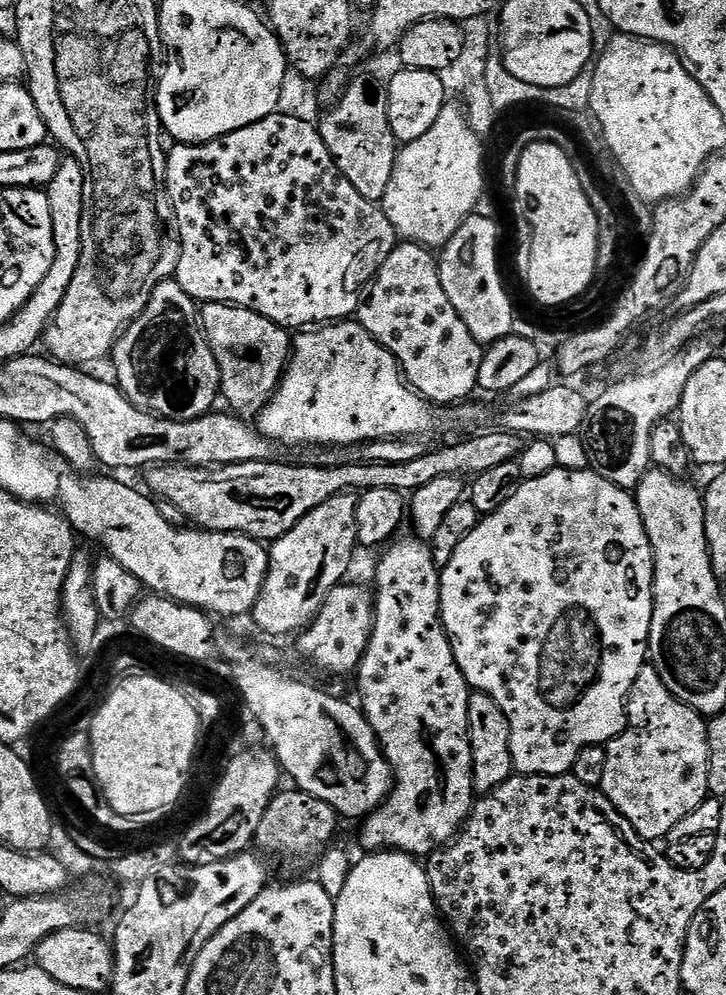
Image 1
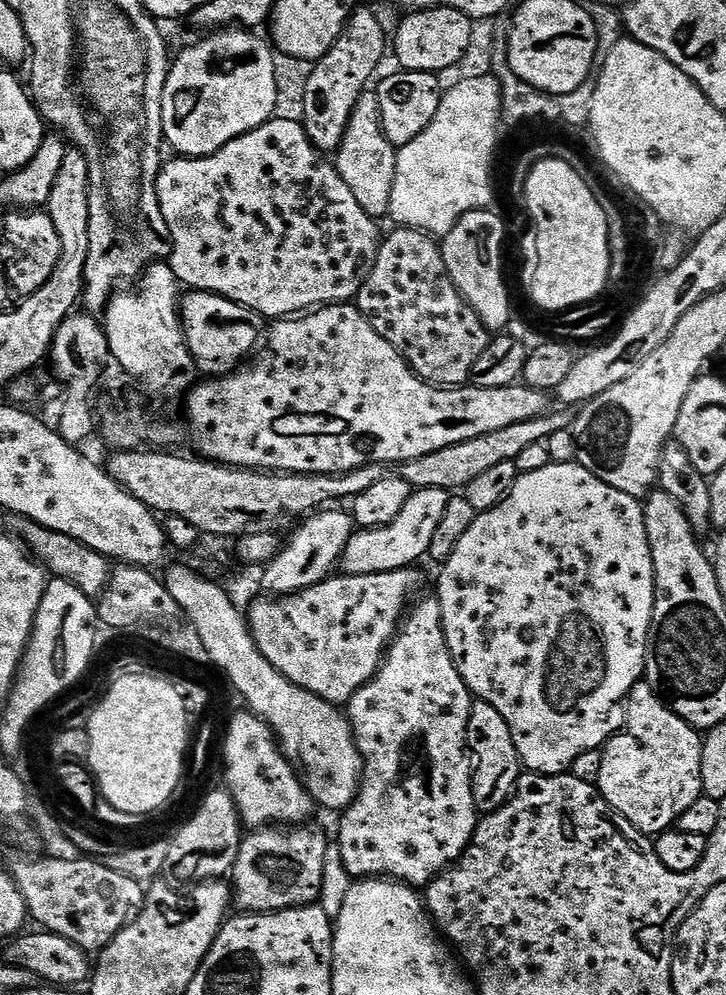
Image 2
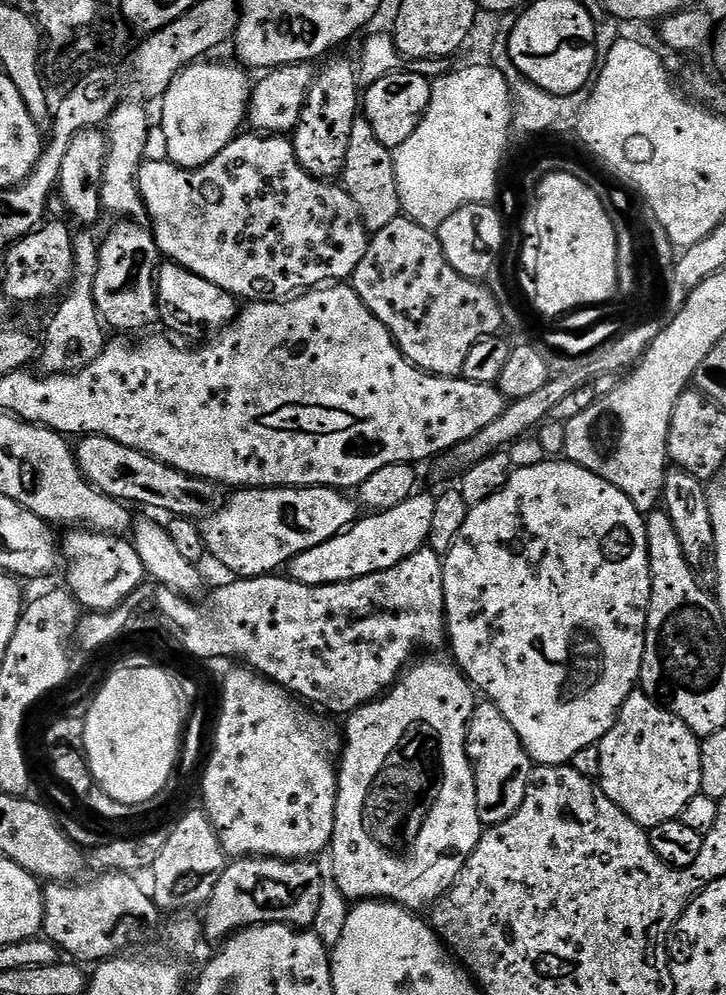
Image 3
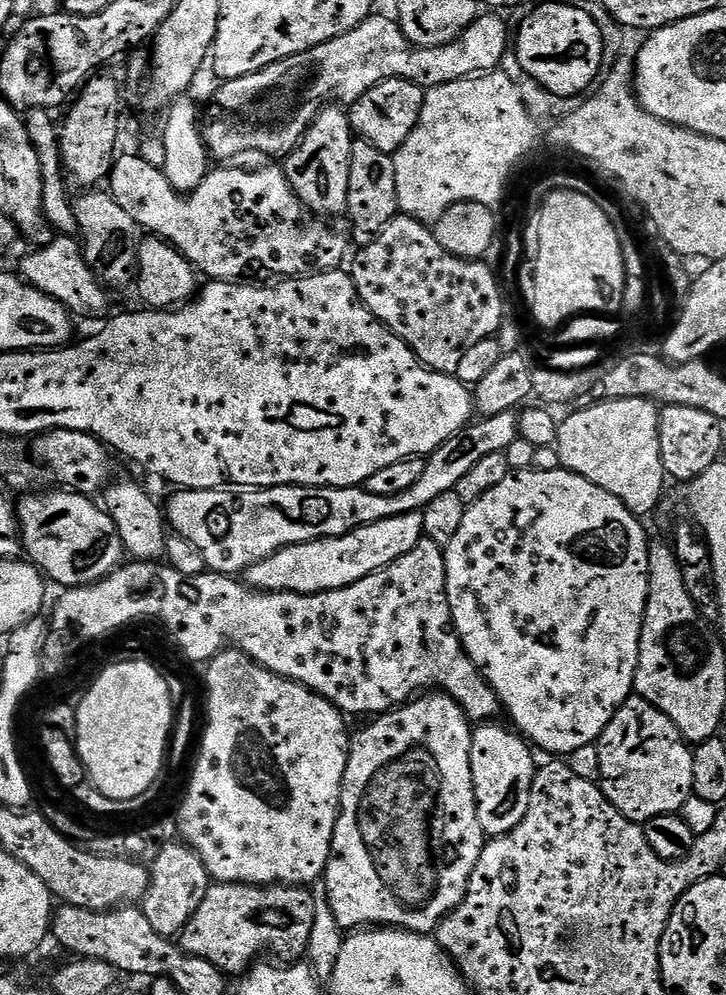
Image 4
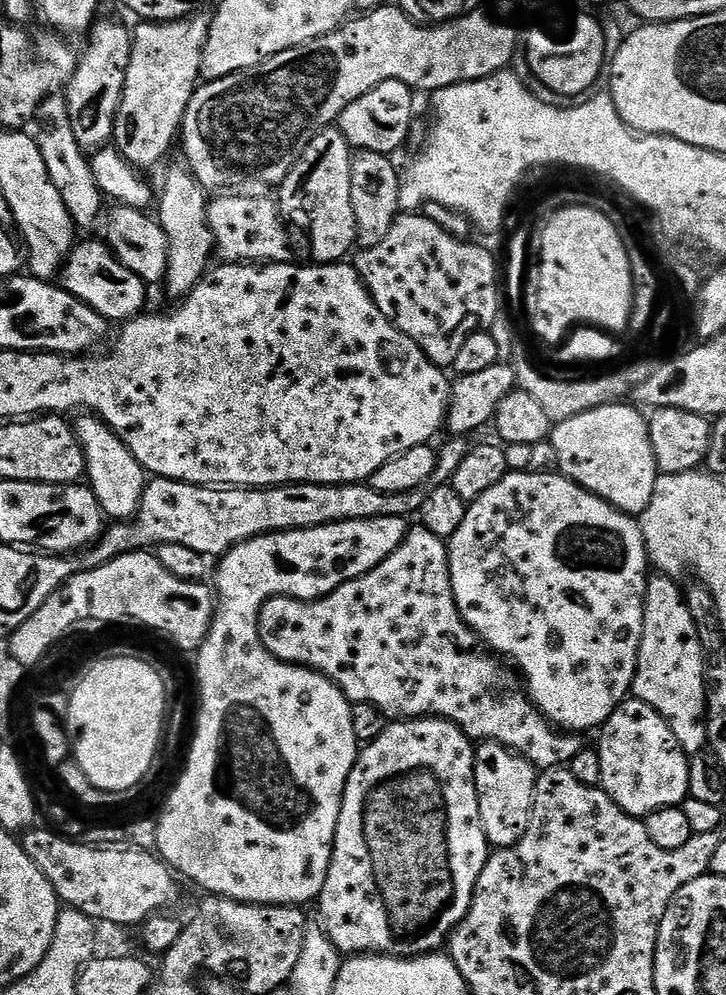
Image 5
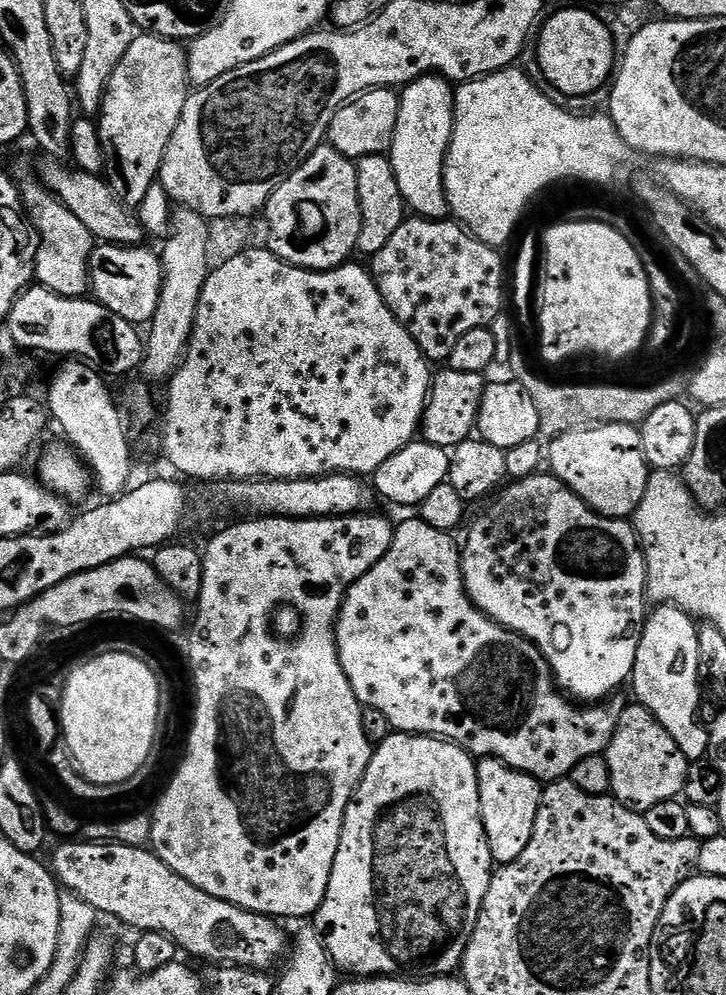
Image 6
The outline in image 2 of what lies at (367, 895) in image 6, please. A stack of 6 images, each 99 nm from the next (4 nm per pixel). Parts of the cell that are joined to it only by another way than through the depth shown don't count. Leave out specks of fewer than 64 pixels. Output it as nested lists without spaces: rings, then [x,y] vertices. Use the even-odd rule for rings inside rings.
[[[435,595],[425,600],[417,599],[407,609],[406,615],[396,629],[396,637],[388,645],[380,668],[364,686],[355,692],[347,702],[347,720],[352,725],[353,738],[364,759],[363,781],[353,798],[353,802],[344,809],[340,820],[340,837],[338,843],[342,850],[342,862],[348,873],[354,878],[391,878],[397,882],[413,886],[427,886],[446,868],[452,867],[472,843],[472,835],[476,833],[478,813],[472,797],[472,765],[474,763],[468,750],[468,723],[470,710],[474,703],[472,691],[462,682],[462,674],[458,674],[458,666],[454,666],[454,658],[446,646],[444,627],[442,626],[442,606]]]

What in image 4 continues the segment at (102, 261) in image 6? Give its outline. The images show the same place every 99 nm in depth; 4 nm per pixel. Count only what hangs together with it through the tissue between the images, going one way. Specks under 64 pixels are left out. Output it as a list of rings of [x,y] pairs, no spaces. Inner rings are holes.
[[[60,234],[55,238],[41,243],[37,252],[32,252],[25,258],[22,269],[24,279],[50,298],[65,304],[73,313],[79,314],[83,308],[88,312],[106,311],[109,293],[102,287],[96,272],[85,260],[81,245],[71,236]]]

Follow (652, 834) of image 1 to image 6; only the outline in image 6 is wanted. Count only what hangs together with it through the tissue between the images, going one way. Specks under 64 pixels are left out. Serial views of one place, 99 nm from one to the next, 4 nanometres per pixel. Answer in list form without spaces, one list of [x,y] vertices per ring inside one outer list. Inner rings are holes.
[[[638,702],[625,707],[622,718],[618,718],[618,726],[614,730],[614,738],[606,753],[610,766],[611,795],[619,804],[634,812],[643,814],[650,806],[658,806],[658,802],[677,799],[684,791],[689,761],[678,750],[678,742],[666,734],[666,730]]]

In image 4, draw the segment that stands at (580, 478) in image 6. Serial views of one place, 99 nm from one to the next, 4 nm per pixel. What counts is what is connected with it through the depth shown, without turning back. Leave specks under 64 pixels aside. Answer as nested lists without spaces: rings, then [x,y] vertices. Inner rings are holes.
[[[644,397],[592,402],[589,408],[559,421],[554,452],[560,455],[559,467],[602,486],[614,494],[637,518],[645,518],[664,496],[664,467],[658,446],[660,408]]]

